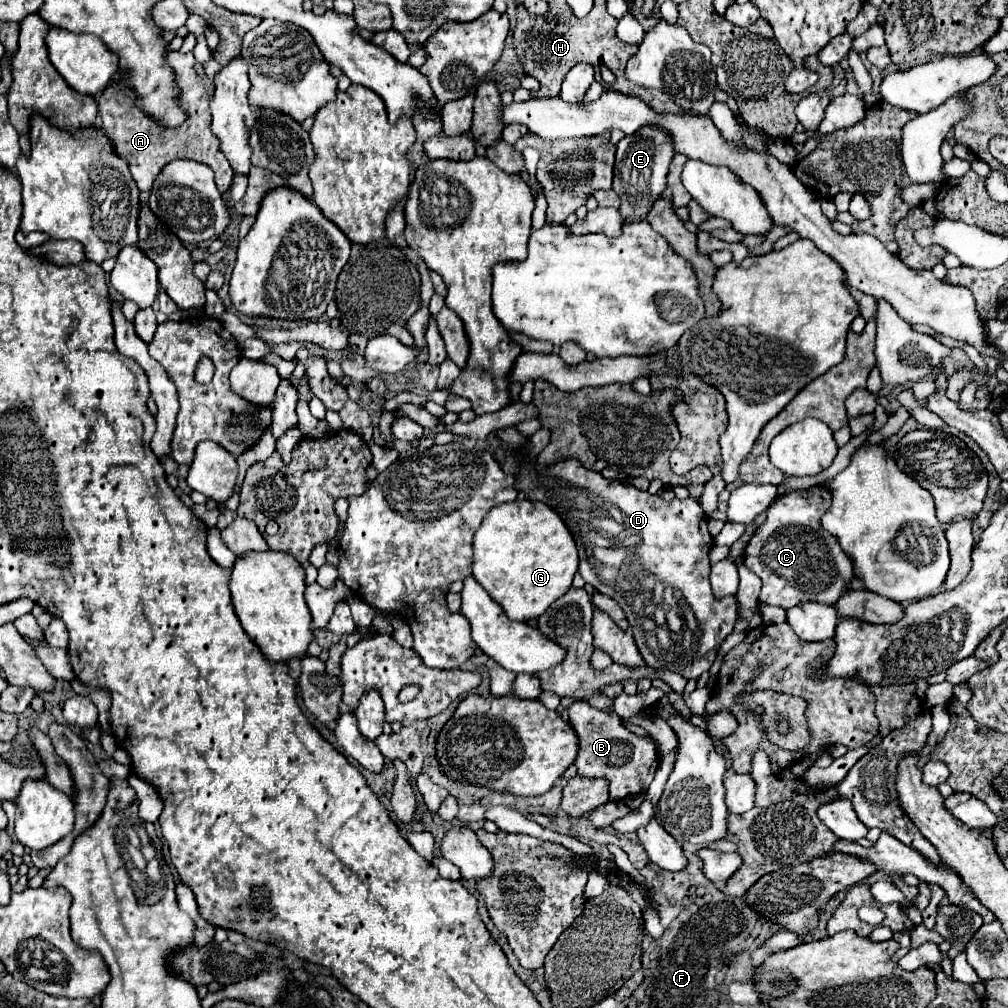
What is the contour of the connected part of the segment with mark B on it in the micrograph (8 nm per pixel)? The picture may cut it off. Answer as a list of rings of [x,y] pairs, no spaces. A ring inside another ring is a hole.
[[[574,702],[568,708],[568,720],[580,738],[580,752],[576,758],[580,776],[606,778],[610,782],[612,800],[624,800],[626,796],[648,792],[648,786],[660,764],[660,756],[648,738],[628,732],[618,716],[608,716],[584,702]]]

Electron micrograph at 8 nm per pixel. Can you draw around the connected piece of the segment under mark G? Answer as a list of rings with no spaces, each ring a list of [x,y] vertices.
[[[514,500],[510,504],[494,506],[476,530],[472,548],[472,576],[492,596],[492,600],[502,606],[506,616],[516,622],[526,622],[542,616],[554,600],[566,594],[566,590],[572,586],[574,574],[578,572],[578,550],[572,534],[560,516],[542,502],[532,504],[530,500]]]

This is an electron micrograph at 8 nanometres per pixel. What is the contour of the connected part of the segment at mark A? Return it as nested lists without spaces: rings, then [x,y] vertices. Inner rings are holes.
[[[168,52],[166,58],[168,58],[168,64],[176,72],[178,86],[182,88],[180,102],[182,102],[182,108],[188,112],[188,120],[180,128],[168,128],[168,130],[162,128],[154,120],[148,120],[148,116],[144,116],[136,108],[136,96],[132,96],[132,92],[128,88],[118,86],[118,82],[114,82],[108,88],[104,88],[102,96],[98,98],[100,128],[112,142],[114,152],[128,162],[132,178],[136,180],[136,184],[142,192],[150,192],[154,178],[162,172],[162,168],[168,162],[172,162],[176,158],[188,158],[188,160],[196,160],[196,162],[210,166],[216,174],[216,186],[224,194],[232,184],[234,172],[228,168],[228,160],[224,160],[224,154],[220,152],[220,148],[216,144],[216,136],[212,136],[212,130],[210,130],[212,120],[210,120],[208,104],[212,100],[214,84],[206,78],[204,68],[194,60],[192,54]]]

